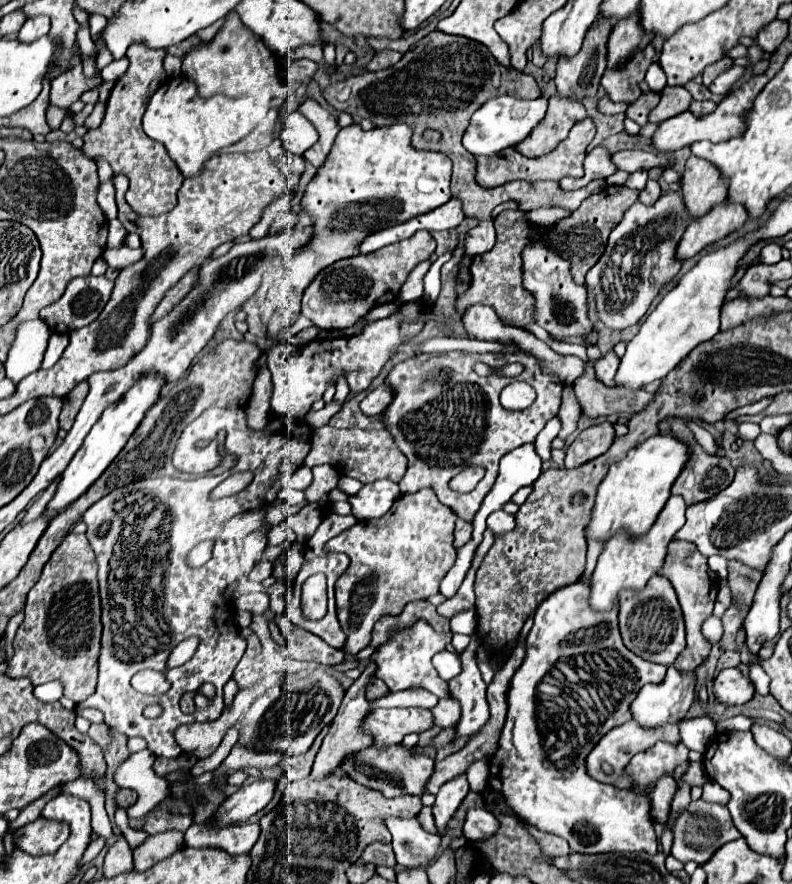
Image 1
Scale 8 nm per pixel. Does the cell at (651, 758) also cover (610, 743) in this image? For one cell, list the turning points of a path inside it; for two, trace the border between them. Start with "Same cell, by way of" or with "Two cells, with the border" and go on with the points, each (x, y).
Two cells, with the border (633, 781), (633, 776), (627, 772), (627, 766), (635, 754), (652, 748), (659, 741), (675, 744)

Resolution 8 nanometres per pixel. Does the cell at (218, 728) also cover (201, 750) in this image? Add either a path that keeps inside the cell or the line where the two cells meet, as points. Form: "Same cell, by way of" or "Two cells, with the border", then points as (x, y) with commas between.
Same cell, by way of (208, 739)

